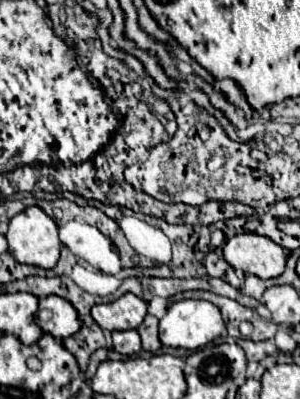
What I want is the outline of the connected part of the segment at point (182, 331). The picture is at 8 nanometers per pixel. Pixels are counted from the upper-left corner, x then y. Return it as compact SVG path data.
M202 300L174 302L164 318L160 318L158 338L164 346L196 350L216 340L226 324L216 306Z

